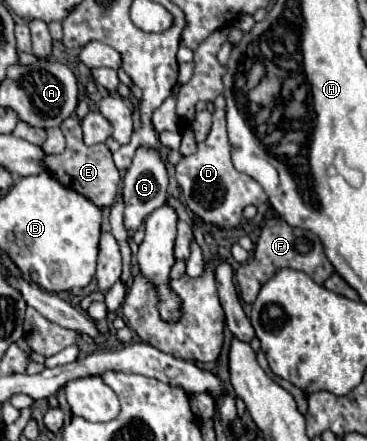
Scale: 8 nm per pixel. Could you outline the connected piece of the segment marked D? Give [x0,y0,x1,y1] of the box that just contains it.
[176,96,266,228]

